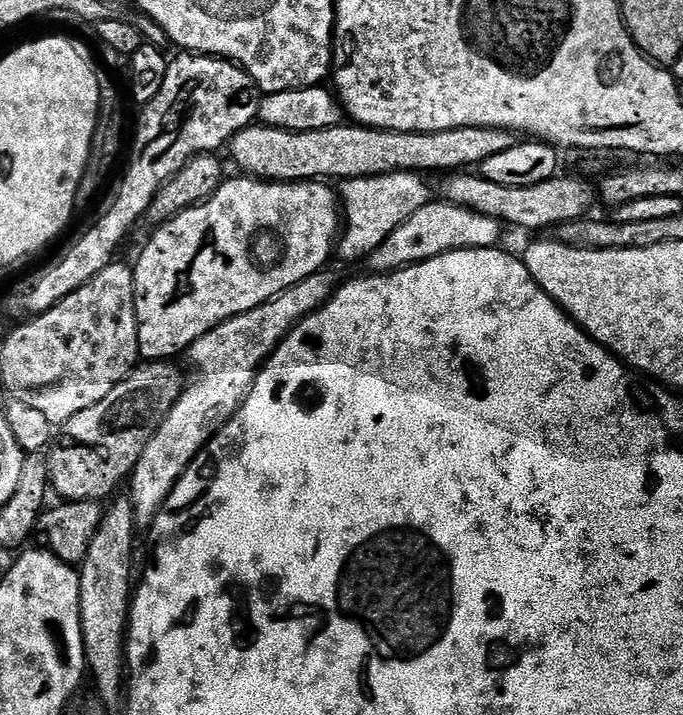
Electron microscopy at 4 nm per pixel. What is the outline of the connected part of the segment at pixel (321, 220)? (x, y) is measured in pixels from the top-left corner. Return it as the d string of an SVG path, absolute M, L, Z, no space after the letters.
M240 178L244 180L225 179L220 185L220 189L200 204L193 208L187 208L182 214L178 214L170 222L159 225L156 232L148 240L148 245L140 252L140 257L134 263L136 274L136 317L138 318L138 342L140 343L140 355L148 362L164 362L169 358L176 358L179 354L187 353L192 347L192 343L202 334L214 330L222 322L234 318L238 314L246 314L262 302L282 294L290 286L310 278L316 272L325 267L324 264L331 256L334 256L334 249L338 244L338 233L342 228L342 204L338 199L337 193L332 192L327 183L324 182L273 182L271 180L262 180L259 178Z

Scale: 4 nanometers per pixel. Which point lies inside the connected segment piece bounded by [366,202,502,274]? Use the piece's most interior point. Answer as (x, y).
(437, 229)

